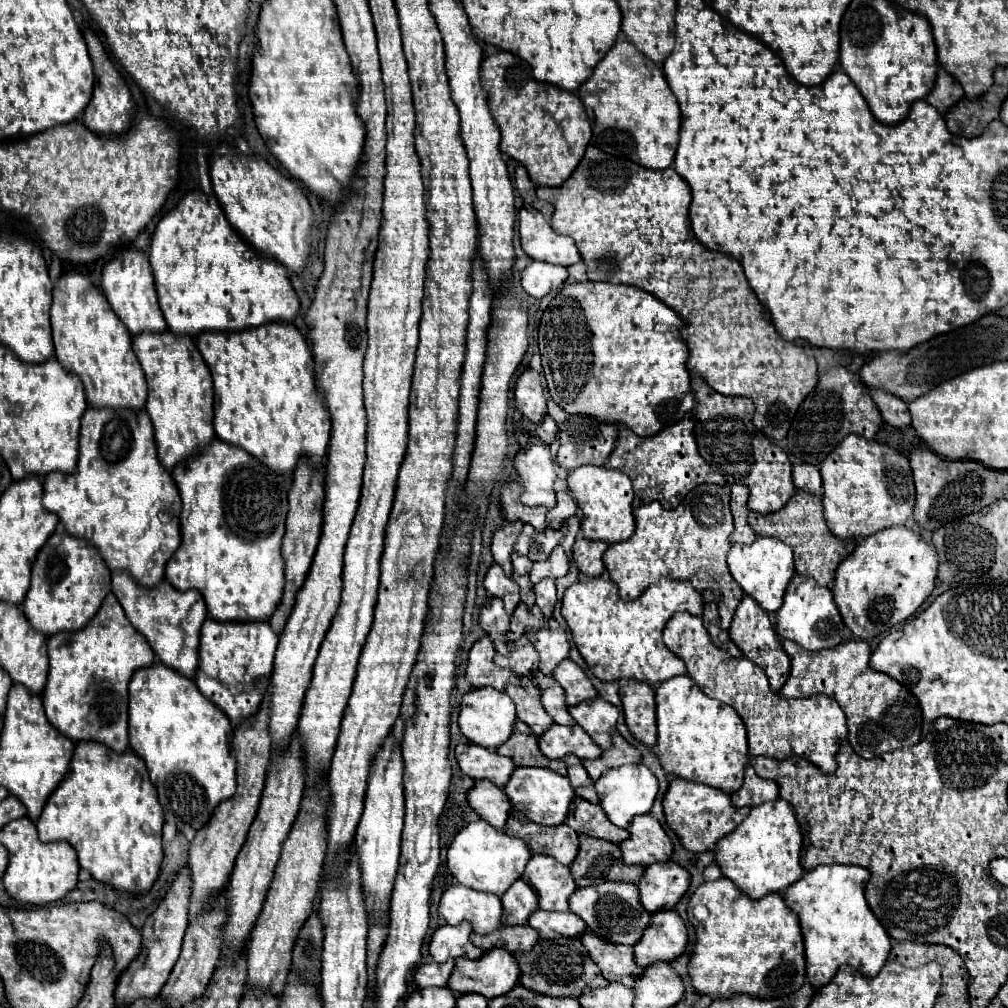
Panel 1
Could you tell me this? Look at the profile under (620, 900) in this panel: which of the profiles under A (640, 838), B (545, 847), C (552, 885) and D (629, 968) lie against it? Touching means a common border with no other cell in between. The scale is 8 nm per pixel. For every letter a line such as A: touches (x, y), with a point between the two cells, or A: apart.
A: apart
B: apart
C: touches (569, 898)
D: touches (608, 939)

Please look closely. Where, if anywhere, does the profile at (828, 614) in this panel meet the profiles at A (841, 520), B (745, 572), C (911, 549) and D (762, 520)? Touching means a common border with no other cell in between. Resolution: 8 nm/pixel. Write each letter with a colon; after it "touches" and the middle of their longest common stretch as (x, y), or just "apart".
A: apart
B: touches (784, 594)
C: touches (837, 607)
D: touches (813, 579)

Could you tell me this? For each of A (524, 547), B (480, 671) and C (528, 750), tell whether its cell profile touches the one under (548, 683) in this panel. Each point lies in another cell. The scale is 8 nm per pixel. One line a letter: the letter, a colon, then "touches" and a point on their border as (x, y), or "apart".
A: apart
B: apart
C: apart

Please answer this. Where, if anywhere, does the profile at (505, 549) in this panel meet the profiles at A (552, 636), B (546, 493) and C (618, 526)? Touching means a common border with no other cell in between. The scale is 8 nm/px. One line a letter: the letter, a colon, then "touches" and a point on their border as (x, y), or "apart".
A: apart
B: apart
C: apart

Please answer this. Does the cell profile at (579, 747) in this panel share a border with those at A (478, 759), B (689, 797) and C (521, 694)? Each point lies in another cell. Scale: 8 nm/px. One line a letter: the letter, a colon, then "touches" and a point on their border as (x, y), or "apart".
A: apart
B: apart
C: touches (545, 730)

